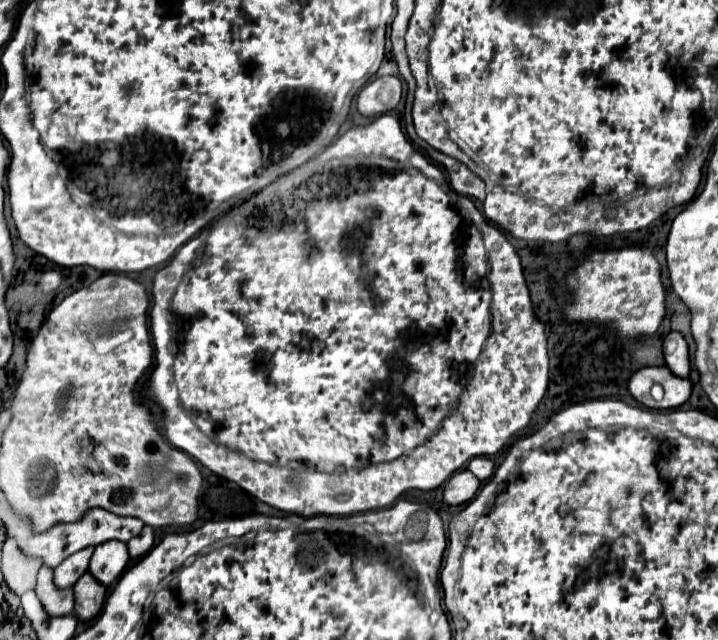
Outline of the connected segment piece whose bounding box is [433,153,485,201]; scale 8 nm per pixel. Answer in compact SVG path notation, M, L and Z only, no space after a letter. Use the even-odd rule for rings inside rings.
M439 153L439 159L433 159L433 161L445 167L445 171L449 175L449 181L451 181L451 187L457 193L483 201L483 197L485 197L483 179L479 179L465 163L457 161L457 159L449 157L449 155L443 155L443 153Z

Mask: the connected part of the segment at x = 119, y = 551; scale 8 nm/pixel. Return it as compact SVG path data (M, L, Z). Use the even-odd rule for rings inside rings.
M109 541L107 545L97 545L89 563L89 573L97 577L105 587L109 587L127 567L129 553L127 545L119 545L119 541Z

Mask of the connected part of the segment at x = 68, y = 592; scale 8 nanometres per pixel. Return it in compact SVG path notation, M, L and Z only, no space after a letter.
M43 565L39 569L35 593L41 599L41 603L49 615L67 615L73 611L73 605L75 605L73 589L71 587L67 587L67 589L55 587L53 569L47 569L47 565Z

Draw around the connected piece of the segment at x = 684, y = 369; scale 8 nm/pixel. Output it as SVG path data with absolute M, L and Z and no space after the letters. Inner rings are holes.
M671 331L663 341L663 353L665 353L665 365L677 375L677 377L689 377L691 359L689 359L689 343L679 331Z

